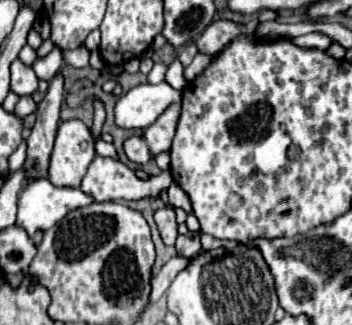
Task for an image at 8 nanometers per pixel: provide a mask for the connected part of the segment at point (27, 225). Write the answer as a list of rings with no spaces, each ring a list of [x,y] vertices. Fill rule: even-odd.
[[[34,179],[28,181],[18,195],[16,225],[24,227],[28,235],[34,235],[36,229],[48,231],[68,211],[90,203],[94,203],[94,199],[90,199],[90,195],[86,195],[82,189],[54,187],[48,179]]]

